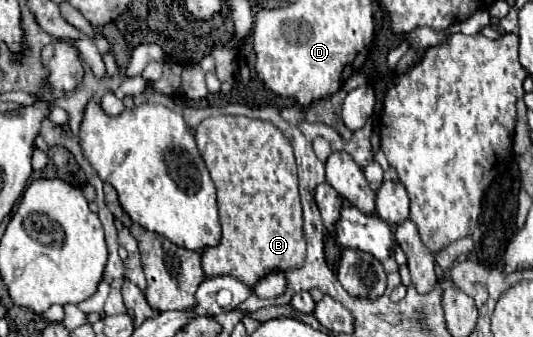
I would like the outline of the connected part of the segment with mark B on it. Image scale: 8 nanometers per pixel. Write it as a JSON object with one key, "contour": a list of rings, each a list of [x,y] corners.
{"contour":[[[213,116],[205,118],[197,126],[195,140],[217,188],[219,220],[223,228],[221,244],[217,248],[207,248],[201,254],[205,276],[209,278],[229,274],[245,282],[247,286],[253,286],[267,272],[285,272],[289,268],[299,268],[305,256],[305,234],[297,190],[297,164],[287,136],[265,120],[253,120],[245,116]]]}

